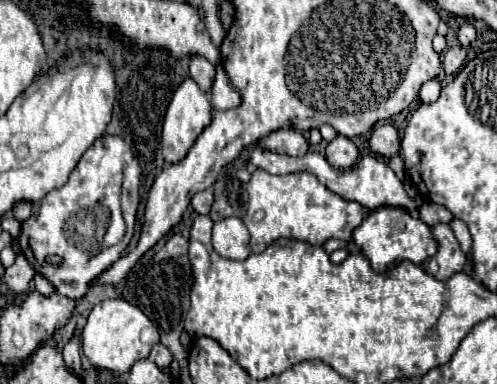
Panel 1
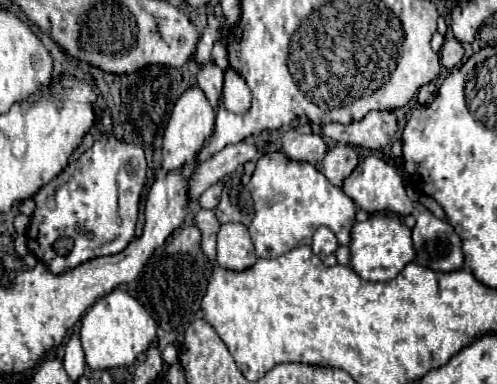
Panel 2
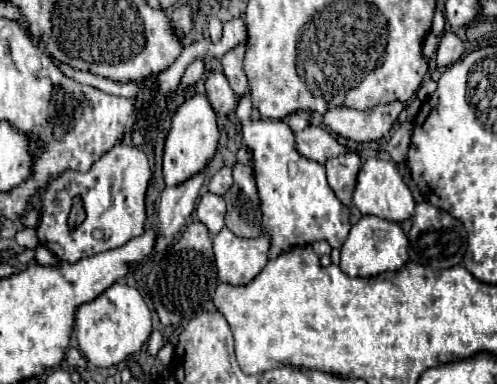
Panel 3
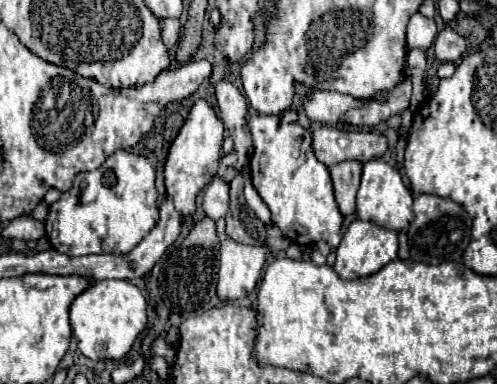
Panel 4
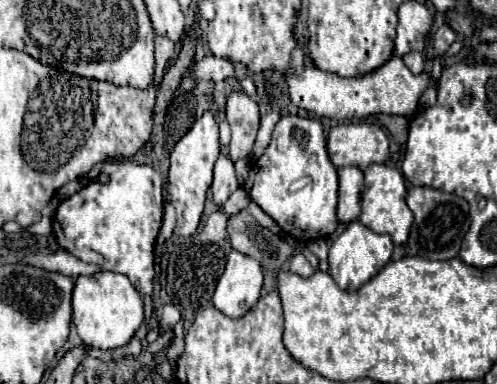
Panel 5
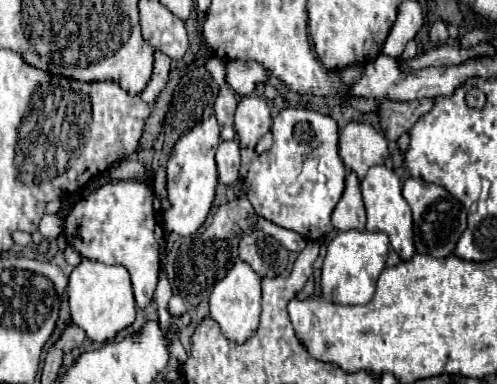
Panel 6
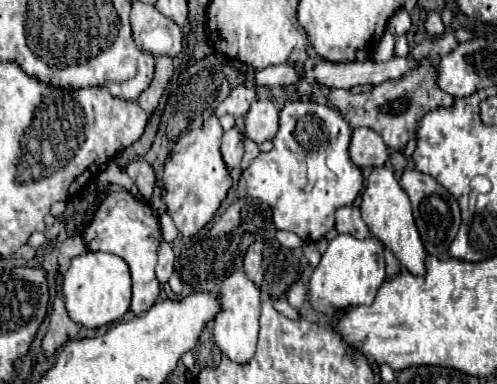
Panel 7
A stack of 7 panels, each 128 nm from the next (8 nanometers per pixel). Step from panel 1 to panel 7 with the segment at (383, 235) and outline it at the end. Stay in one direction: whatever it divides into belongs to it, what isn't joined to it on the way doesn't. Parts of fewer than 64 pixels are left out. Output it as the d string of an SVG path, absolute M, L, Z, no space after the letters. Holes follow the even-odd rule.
M338 234L328 244L328 250L322 254L322 260L310 278L310 304L314 304L318 310L324 306L344 310L360 304L372 304L380 284L386 278L386 268L382 268L382 254L384 246L376 238L358 240L350 234Z

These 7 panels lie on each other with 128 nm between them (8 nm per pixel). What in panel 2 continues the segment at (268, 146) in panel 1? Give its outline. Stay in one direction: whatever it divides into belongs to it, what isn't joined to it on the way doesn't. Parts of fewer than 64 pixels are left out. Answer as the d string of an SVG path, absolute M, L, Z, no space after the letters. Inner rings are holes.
M288 130L280 136L280 148L290 160L320 162L326 154L326 144L316 134L302 134L298 130Z

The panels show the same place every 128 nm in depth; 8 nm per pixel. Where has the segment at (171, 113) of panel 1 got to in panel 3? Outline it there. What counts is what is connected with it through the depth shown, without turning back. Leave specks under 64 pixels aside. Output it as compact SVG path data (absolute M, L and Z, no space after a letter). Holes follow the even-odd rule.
M194 94L192 98L184 100L184 104L176 110L176 114L172 118L172 126L168 130L166 144L164 144L162 172L164 172L166 186L180 184L180 182L188 180L188 176L194 176L196 172L206 168L216 152L218 138L220 138L220 130L216 124L216 114L214 114L208 98L204 94Z

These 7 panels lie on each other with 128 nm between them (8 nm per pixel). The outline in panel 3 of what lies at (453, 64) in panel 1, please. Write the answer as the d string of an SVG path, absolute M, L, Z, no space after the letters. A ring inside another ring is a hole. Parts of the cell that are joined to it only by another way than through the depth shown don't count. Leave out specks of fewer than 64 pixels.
M446 32L446 34L440 38L438 52L436 52L436 62L438 62L438 66L448 68L448 66L452 66L454 62L458 62L464 52L466 52L464 42L462 42L454 32Z

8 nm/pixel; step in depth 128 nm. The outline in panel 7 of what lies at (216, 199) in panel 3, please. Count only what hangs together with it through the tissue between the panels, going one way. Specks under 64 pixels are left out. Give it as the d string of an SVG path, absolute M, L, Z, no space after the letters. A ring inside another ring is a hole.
M236 128L224 132L222 136L222 158L226 162L226 168L228 170L234 170L240 166L240 160L242 160L242 154L244 154L244 146L242 146L242 136Z

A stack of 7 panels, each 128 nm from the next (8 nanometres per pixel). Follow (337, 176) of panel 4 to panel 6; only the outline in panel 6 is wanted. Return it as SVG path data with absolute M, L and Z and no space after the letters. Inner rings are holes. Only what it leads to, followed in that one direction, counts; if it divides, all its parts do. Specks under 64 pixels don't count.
M354 172L346 176L346 188L338 206L332 212L332 224L336 230L348 230L348 228L364 230L366 212L360 194L360 180Z

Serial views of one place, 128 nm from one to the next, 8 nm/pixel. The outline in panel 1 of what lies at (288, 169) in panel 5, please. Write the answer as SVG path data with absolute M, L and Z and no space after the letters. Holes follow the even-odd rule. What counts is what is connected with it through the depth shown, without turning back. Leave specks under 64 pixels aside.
M220 62L216 64L216 78L210 88L210 102L216 110L234 108L236 104L240 104L240 96L236 96L236 90L228 84L228 76ZM258 168L252 174L246 190L250 202L242 220L250 232L252 252L262 252L278 238L304 240L312 246L322 246L330 238L350 240L354 228L364 220L364 208L360 204L342 200L308 172L272 176Z

